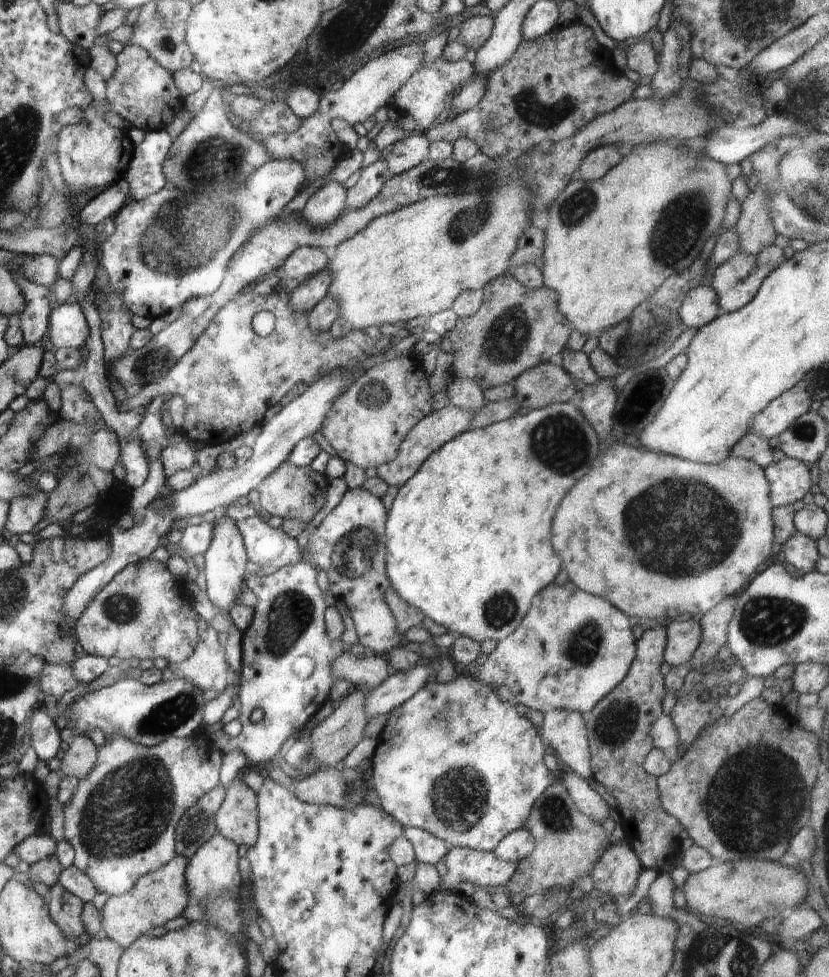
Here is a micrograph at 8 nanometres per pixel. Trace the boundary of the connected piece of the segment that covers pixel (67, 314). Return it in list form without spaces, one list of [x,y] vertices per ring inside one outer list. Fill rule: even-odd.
[[[78,302],[64,303],[52,311],[49,321],[48,338],[58,348],[76,348],[85,346],[90,330]]]

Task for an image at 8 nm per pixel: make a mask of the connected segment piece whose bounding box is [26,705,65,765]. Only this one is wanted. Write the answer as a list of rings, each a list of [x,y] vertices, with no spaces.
[[[42,705],[33,710],[26,729],[30,730],[32,747],[38,755],[38,760],[42,760],[48,765],[50,760],[56,758],[65,734],[60,732]]]

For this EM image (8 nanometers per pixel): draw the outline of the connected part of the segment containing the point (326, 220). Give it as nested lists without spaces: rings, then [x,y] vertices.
[[[335,180],[314,192],[301,209],[302,220],[314,228],[326,228],[345,212],[346,188]]]

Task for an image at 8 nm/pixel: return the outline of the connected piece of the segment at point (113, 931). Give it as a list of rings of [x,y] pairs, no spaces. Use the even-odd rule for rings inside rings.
[[[184,856],[172,858],[166,866],[158,868],[156,872],[142,876],[134,892],[126,892],[122,896],[109,896],[104,906],[100,909],[100,932],[108,940],[114,940],[123,949],[129,948],[142,936],[147,935],[158,926],[164,926],[172,918],[180,918],[182,910],[188,907],[188,886],[186,886],[185,871],[189,864]],[[146,878],[146,880],[144,880]]]

